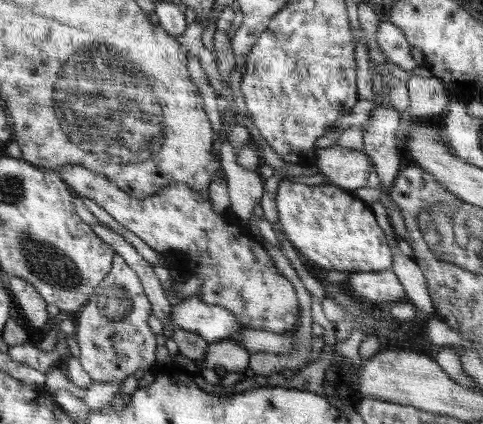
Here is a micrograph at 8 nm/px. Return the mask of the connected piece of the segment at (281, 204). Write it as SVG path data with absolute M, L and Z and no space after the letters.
M302 166L302 168L286 168L286 177L279 182L276 192L276 210L280 226L288 240L299 254L304 254L312 263L328 271L345 273L381 272L393 268L393 253L388 247L384 232L378 226L371 206L364 203L350 192L331 186L328 179L323 185L306 185L312 176L320 174L318 166Z

